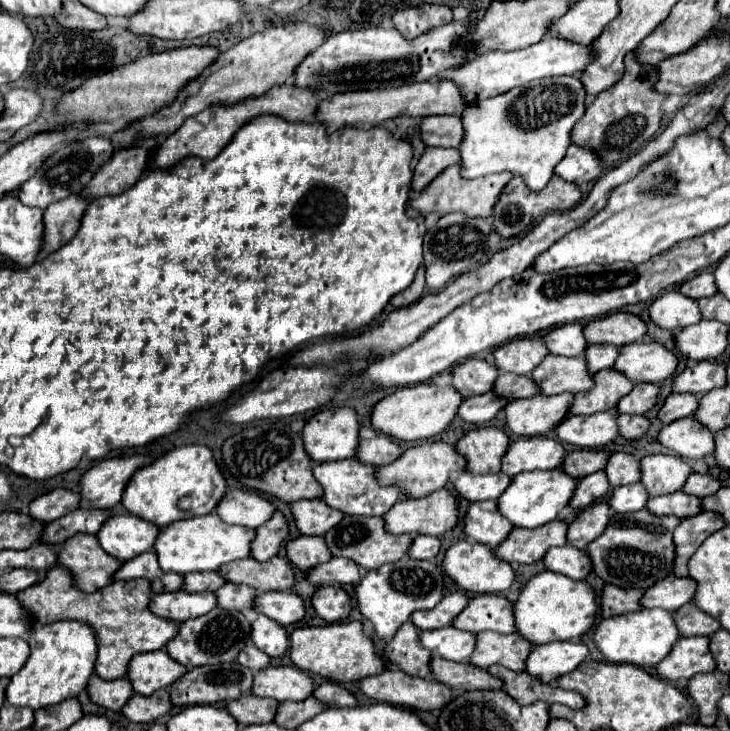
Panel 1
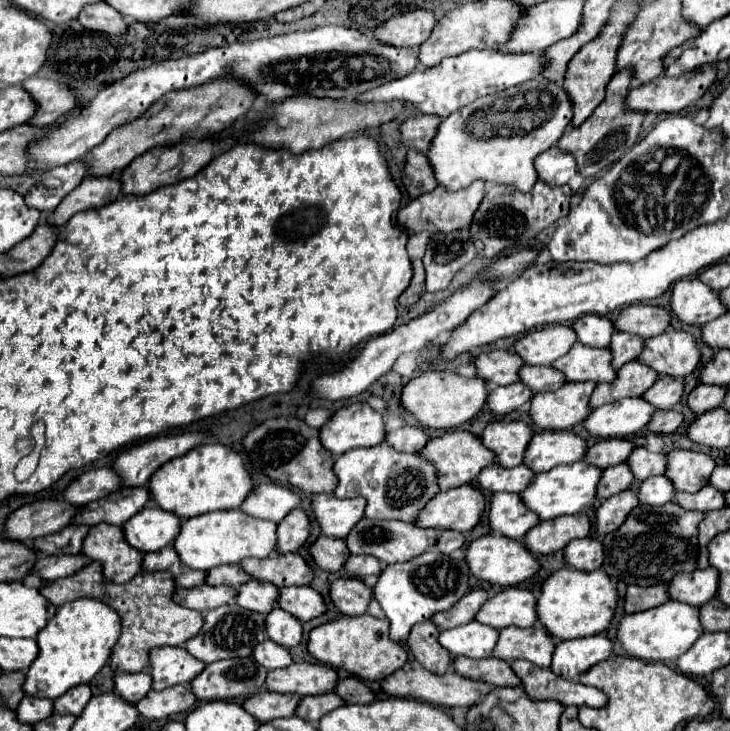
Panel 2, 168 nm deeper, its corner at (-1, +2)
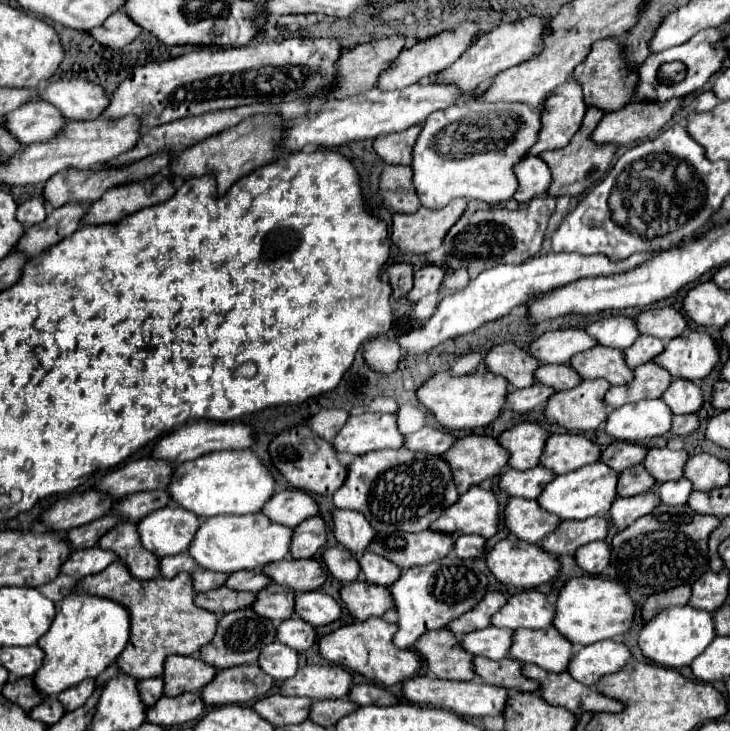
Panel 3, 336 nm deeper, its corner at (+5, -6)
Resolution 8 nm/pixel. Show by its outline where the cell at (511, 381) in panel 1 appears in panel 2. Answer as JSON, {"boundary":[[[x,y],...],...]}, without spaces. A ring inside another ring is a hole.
{"boundary":[[[524,365],[520,369],[520,379],[522,379],[524,385],[528,385],[536,393],[556,391],[566,383],[564,375],[560,375],[560,371],[554,371],[554,367],[550,367],[550,365],[548,367]]]}

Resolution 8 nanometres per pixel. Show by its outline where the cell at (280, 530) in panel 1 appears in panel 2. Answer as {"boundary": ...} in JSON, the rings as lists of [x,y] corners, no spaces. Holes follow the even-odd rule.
{"boundary":[[[294,509],[278,523],[278,553],[296,553],[310,537],[310,517],[304,509]]]}

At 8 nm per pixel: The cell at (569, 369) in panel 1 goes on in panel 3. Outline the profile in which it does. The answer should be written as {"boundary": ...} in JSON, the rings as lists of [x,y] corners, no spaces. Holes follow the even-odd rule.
{"boundary":[[[592,347],[570,359],[570,367],[582,379],[606,379],[610,385],[630,383],[632,369],[626,367],[622,351],[610,347]]]}

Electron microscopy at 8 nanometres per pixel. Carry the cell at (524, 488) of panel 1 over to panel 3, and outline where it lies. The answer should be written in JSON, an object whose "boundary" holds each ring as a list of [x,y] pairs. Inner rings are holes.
{"boundary":[[[598,461],[592,465],[580,467],[574,473],[556,475],[550,483],[544,485],[542,495],[536,501],[544,511],[548,511],[560,519],[588,519],[588,517],[594,517],[600,513],[608,515],[608,509],[610,509],[612,501],[616,499],[616,481],[618,481],[618,473]]]}

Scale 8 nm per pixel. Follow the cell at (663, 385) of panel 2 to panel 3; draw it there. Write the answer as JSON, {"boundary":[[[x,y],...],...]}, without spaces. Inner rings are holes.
{"boundary":[[[674,379],[660,399],[672,409],[674,415],[686,415],[686,413],[696,413],[700,409],[702,391],[698,383]]]}

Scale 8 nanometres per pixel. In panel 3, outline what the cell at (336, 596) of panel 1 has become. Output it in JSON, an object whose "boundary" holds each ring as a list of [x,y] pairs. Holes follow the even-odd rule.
{"boundary":[[[364,581],[344,585],[340,589],[340,597],[350,615],[356,617],[358,621],[366,621],[370,617],[382,617],[388,609],[394,607],[394,603],[390,603],[388,589]]]}

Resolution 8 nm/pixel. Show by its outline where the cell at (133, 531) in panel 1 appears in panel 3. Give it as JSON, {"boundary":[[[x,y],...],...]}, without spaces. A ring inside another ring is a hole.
{"boundary":[[[166,505],[138,523],[138,535],[142,547],[160,559],[186,551],[198,525],[200,519],[194,513],[186,513],[176,505]]]}

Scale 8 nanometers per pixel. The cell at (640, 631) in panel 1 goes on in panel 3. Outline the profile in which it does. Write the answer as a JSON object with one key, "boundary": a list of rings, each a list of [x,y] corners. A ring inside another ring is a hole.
{"boundary":[[[690,605],[668,607],[666,611],[660,611],[654,619],[642,625],[638,633],[638,647],[652,663],[670,669],[680,669],[690,665],[692,659],[698,657],[710,645],[714,635],[714,623],[708,611],[694,609]]]}

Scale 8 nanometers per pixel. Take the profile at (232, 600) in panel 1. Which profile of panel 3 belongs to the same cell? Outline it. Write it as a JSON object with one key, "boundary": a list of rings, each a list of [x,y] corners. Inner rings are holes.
{"boundary":[[[270,583],[266,589],[262,589],[256,595],[256,601],[252,603],[252,609],[272,621],[284,621],[290,619],[294,615],[294,611],[286,609],[286,605],[294,607],[294,591],[290,591],[288,587]]]}

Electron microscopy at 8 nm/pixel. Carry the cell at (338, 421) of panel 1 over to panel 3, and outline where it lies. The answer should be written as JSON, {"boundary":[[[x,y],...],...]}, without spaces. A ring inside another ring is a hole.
{"boundary":[[[362,413],[348,417],[334,437],[332,447],[338,453],[364,455],[378,449],[400,449],[402,443],[404,437],[396,427],[396,415]]]}

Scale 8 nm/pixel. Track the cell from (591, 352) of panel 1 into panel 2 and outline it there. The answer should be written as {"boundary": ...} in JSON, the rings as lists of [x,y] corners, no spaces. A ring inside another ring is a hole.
{"boundary":[[[616,333],[612,337],[612,353],[614,353],[614,367],[620,369],[626,361],[632,361],[640,355],[642,347],[644,347],[644,339],[636,337],[636,335],[628,335],[628,333]]]}

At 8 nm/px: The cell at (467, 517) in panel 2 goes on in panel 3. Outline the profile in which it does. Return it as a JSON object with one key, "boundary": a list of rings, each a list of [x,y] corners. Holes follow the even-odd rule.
{"boundary":[[[470,487],[464,495],[458,497],[458,501],[430,525],[432,531],[440,533],[476,533],[482,537],[492,537],[498,529],[498,501],[492,491],[486,491],[482,487]]]}

